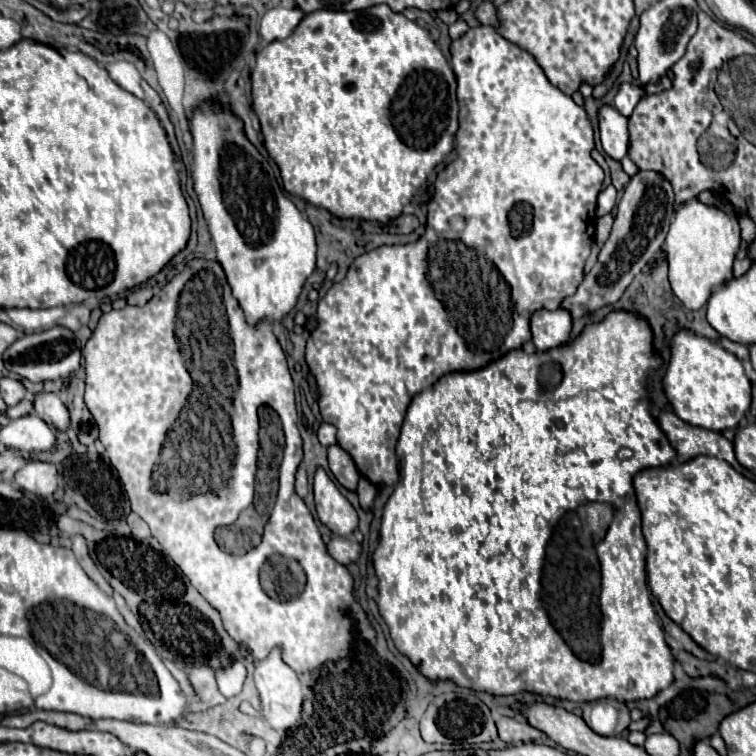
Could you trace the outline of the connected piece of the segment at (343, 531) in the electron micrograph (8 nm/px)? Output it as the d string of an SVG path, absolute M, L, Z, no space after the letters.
M318 468L314 476L314 500L318 518L324 526L328 526L328 530L340 536L350 536L354 532L358 526L358 514L324 468Z

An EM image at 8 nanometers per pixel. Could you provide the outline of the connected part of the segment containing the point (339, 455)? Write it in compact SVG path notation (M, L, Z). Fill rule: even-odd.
M332 444L332 446L328 446L328 462L330 462L330 470L336 476L336 480L346 490L356 490L356 484L361 475L354 460L350 458L350 454L346 450L342 450L338 444Z

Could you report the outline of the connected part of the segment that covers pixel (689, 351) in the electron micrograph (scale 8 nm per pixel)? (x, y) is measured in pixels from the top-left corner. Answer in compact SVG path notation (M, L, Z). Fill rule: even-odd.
M686 328L672 336L670 362L662 384L674 412L692 426L716 432L736 428L750 408L750 380L744 374L742 362L720 344L704 336L696 336Z

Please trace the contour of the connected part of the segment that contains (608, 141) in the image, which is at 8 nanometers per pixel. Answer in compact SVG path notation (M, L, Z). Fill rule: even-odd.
M612 106L600 110L600 140L606 154L614 160L622 160L628 152L628 118L618 114Z

